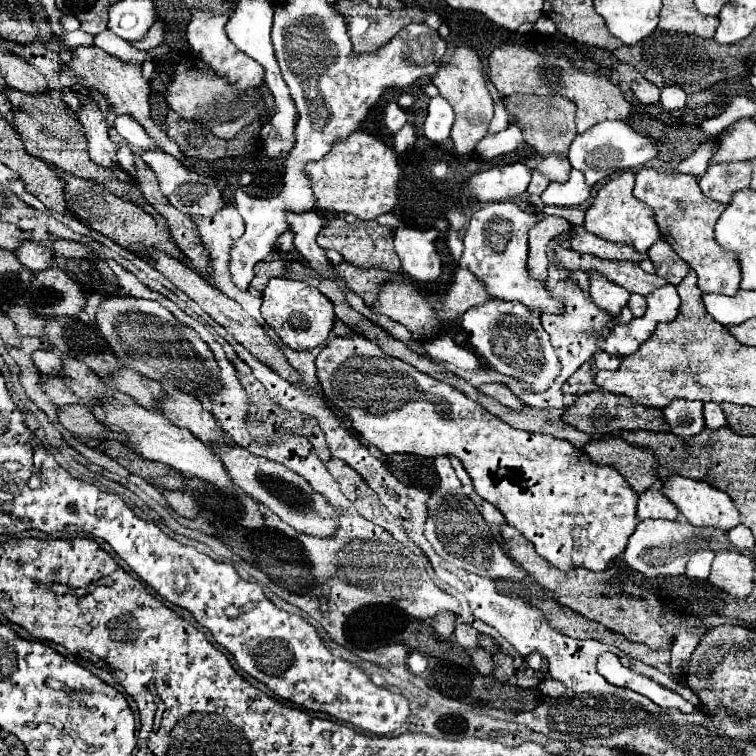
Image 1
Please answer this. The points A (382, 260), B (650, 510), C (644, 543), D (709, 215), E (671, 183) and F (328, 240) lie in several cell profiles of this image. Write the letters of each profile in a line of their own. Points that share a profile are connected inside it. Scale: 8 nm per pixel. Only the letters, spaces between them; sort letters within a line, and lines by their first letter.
A F
B
C
D E

